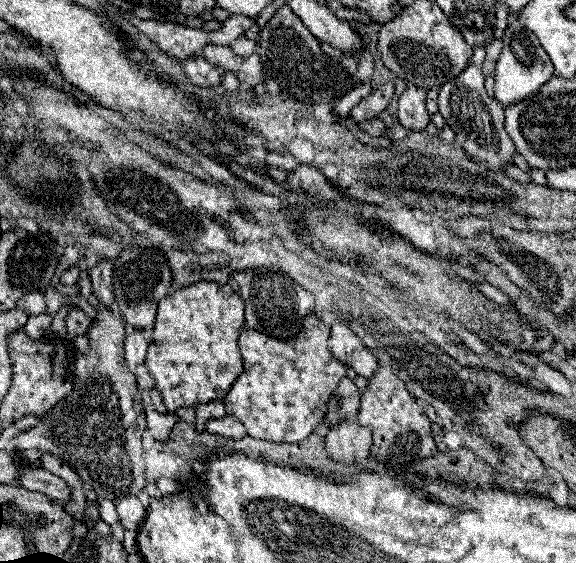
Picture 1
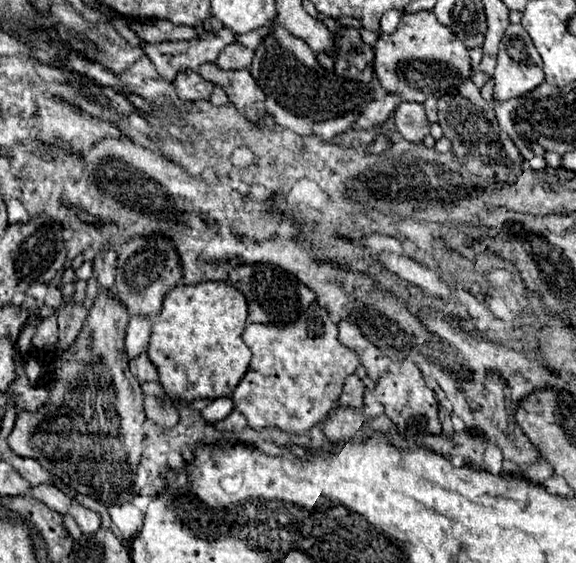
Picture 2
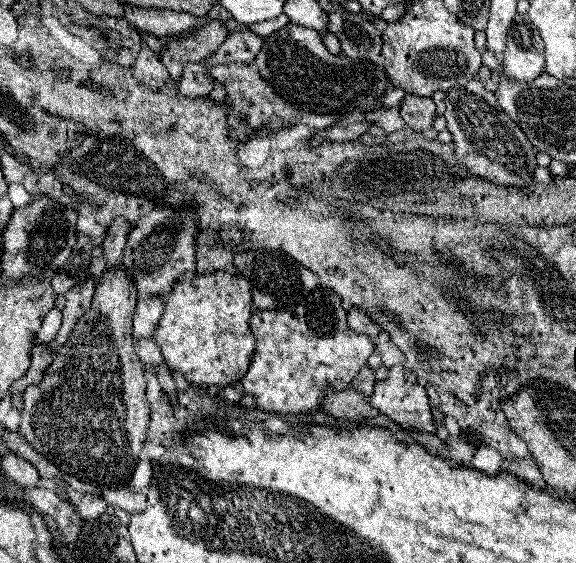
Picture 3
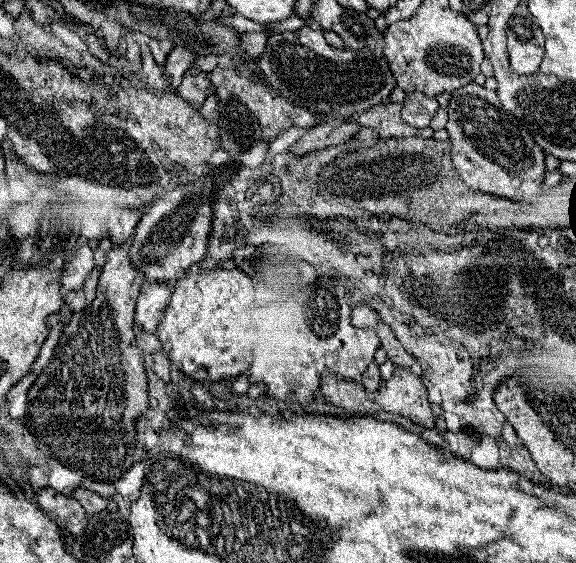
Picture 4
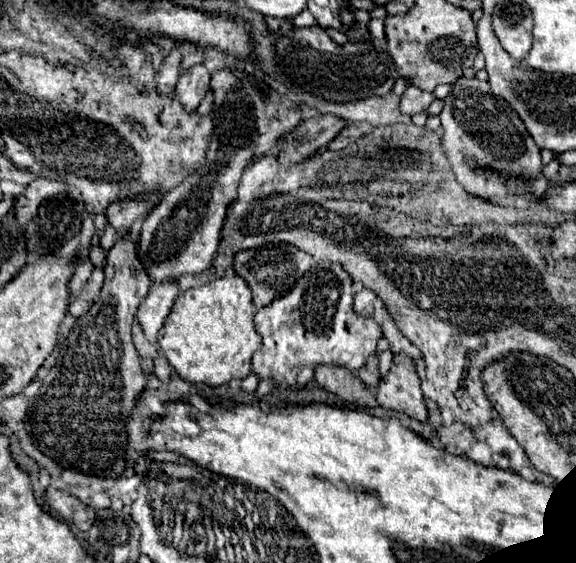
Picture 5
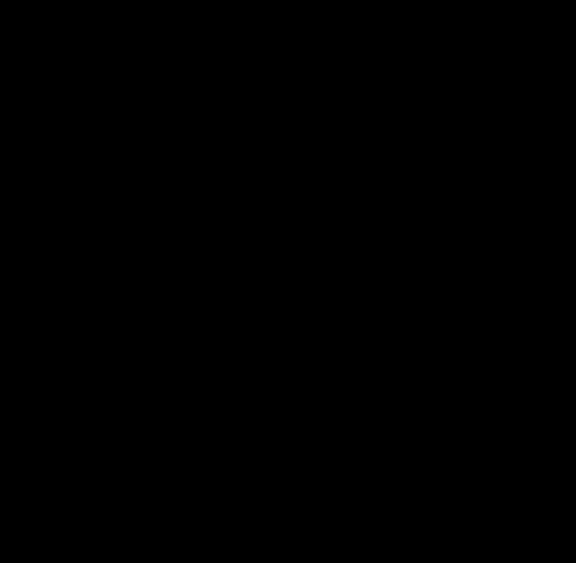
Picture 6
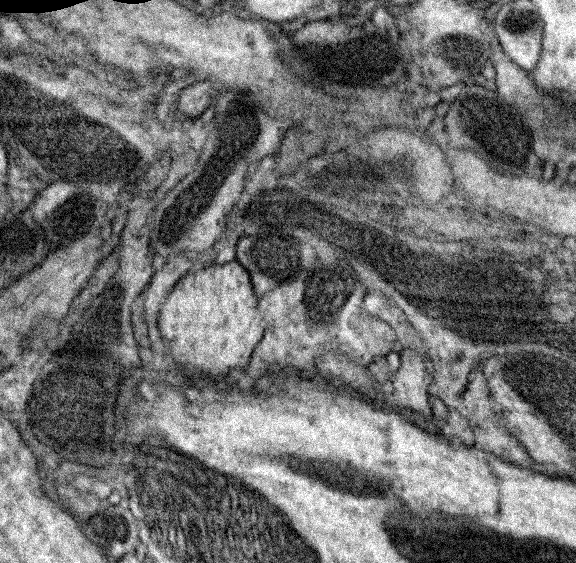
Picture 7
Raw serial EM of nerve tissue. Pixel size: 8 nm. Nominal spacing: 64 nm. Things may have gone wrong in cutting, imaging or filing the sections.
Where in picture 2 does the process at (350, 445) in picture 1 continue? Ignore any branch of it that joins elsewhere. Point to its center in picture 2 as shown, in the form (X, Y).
(342, 423)

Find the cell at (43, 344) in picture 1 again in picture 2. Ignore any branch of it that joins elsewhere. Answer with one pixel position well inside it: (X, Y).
(29, 398)

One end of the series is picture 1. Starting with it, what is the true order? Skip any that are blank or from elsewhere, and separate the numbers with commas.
1, 2, 3, 4, 5, 7

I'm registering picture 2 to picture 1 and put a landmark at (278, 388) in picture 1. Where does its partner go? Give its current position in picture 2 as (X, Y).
(282, 386)

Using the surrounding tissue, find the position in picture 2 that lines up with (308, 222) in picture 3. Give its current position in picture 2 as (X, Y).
(303, 230)

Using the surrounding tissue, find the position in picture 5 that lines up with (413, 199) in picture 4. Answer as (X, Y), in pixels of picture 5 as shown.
(408, 186)

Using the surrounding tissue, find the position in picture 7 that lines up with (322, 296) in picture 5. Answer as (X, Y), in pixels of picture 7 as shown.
(327, 296)

